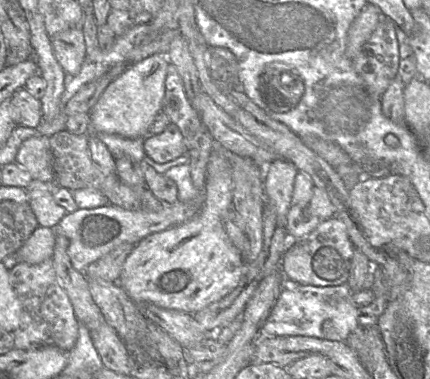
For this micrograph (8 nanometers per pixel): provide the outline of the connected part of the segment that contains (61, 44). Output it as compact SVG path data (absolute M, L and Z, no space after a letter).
M74 27L60 31L51 36L50 41L55 57L65 74L77 74L86 55L82 28Z

